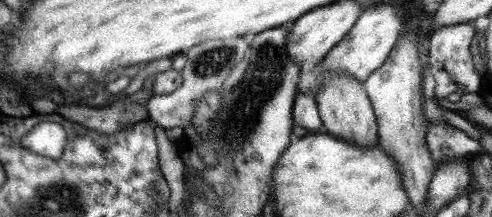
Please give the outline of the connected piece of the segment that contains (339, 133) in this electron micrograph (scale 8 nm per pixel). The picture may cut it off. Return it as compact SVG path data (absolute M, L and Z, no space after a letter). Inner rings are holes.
M333 73L323 81L315 97L323 133L361 149L377 148L380 145L376 116L363 82L347 73Z

